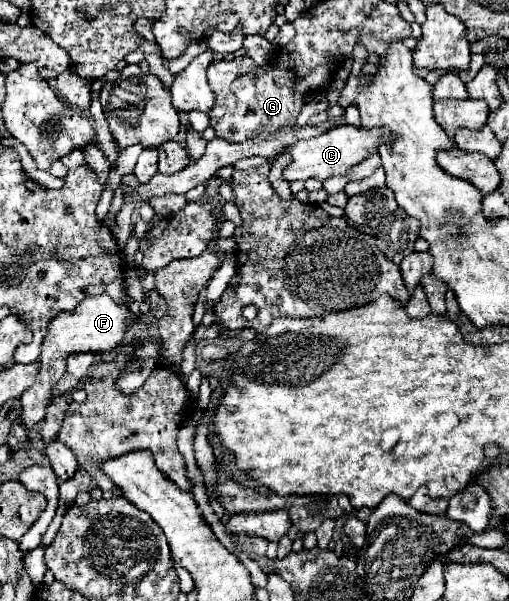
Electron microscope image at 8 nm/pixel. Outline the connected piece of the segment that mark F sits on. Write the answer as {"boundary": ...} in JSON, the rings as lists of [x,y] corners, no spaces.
{"boundary":[[[108,294],[100,296],[88,296],[78,304],[74,312],[62,312],[50,320],[46,338],[42,340],[42,352],[38,356],[38,376],[22,396],[22,424],[26,428],[32,428],[36,422],[44,418],[44,408],[48,406],[52,398],[52,386],[62,378],[66,372],[66,358],[74,352],[100,352],[100,350],[112,350],[122,342],[122,336],[126,332],[126,318],[130,316],[126,306],[116,304]]]}

